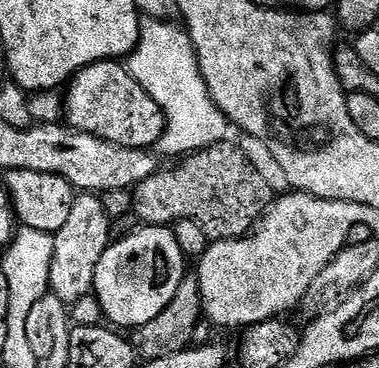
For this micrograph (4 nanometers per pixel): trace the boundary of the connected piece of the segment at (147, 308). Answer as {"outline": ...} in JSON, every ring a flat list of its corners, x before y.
{"outline":[[142,225,135,233,119,241,117,238,106,248,100,263,96,263,92,293,100,303,103,318,122,331,133,331,152,323,152,319,156,319,156,315,160,315,160,311,172,303,184,276,182,264,184,258,173,228]]}

